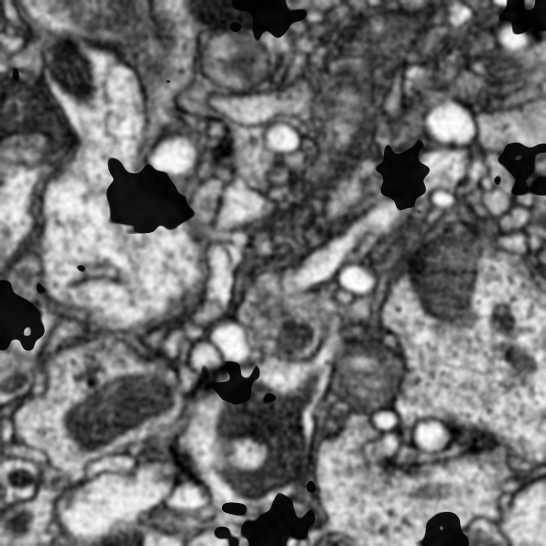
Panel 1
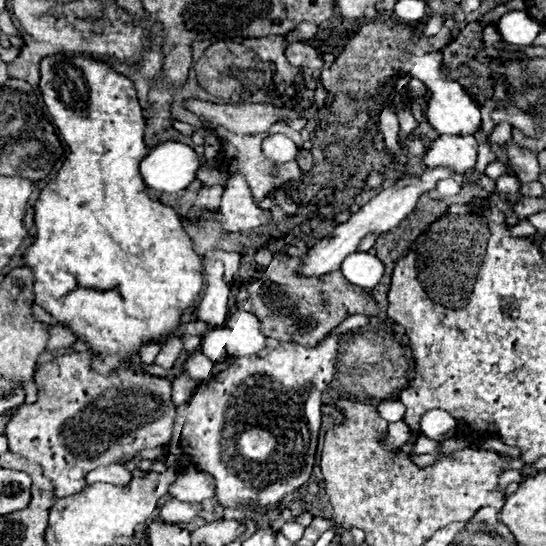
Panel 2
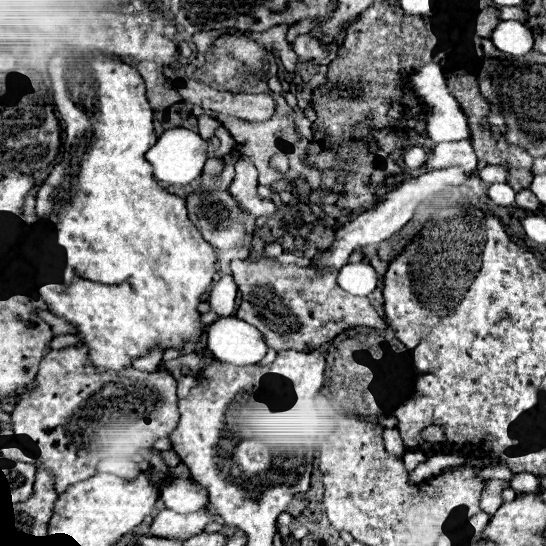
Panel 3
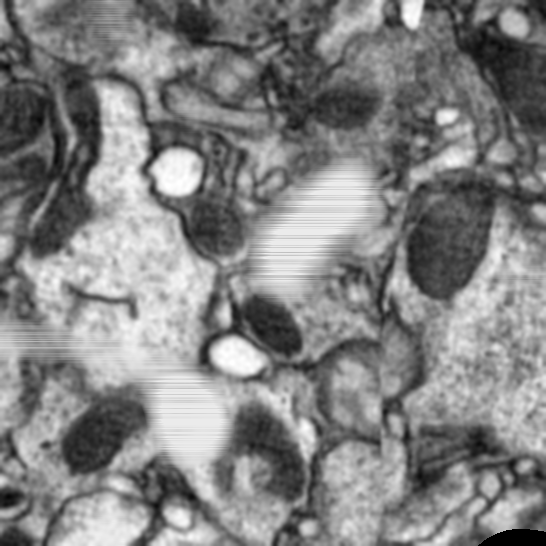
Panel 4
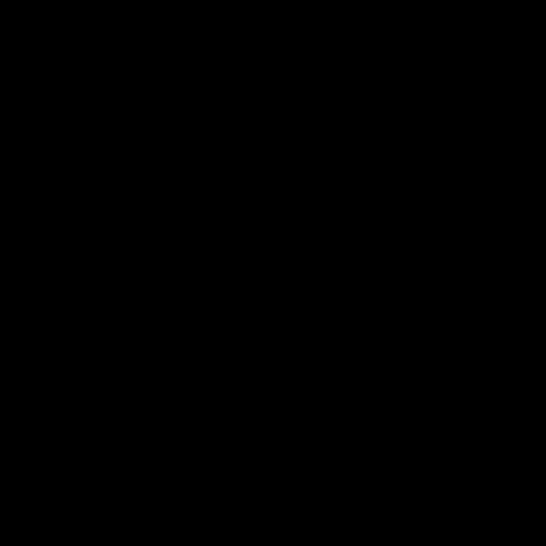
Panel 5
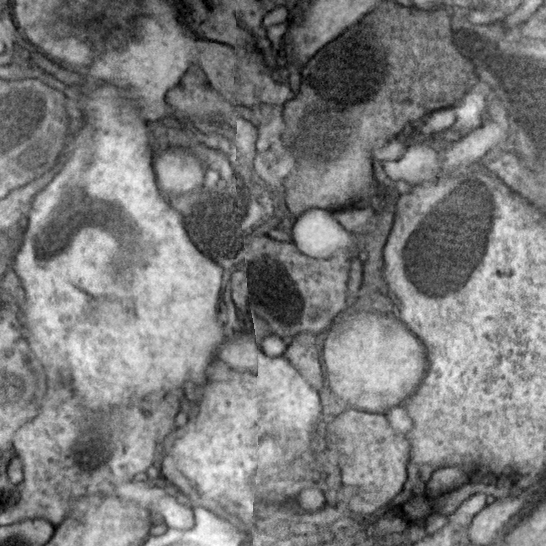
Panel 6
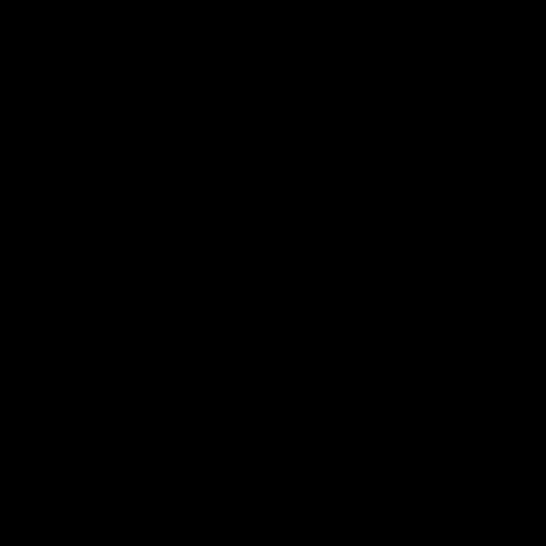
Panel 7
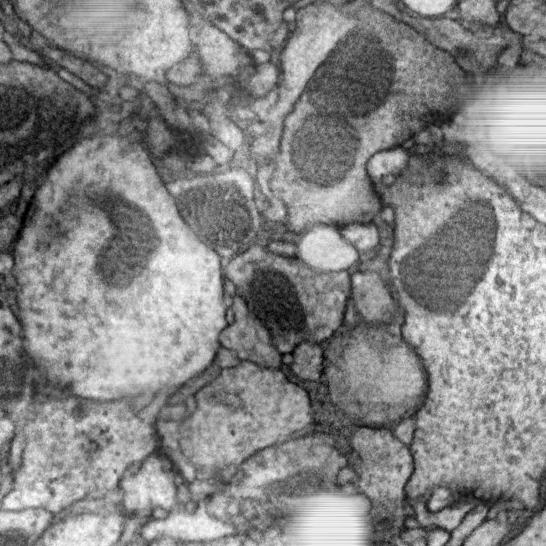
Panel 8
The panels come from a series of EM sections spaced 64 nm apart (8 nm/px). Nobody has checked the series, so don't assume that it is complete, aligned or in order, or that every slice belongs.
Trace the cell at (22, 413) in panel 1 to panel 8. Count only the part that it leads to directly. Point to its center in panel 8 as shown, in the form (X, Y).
(77, 450)

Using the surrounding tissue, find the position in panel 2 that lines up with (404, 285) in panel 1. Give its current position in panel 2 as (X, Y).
(409, 275)

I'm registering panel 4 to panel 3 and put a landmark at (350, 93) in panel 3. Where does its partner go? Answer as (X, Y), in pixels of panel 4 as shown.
(348, 108)

